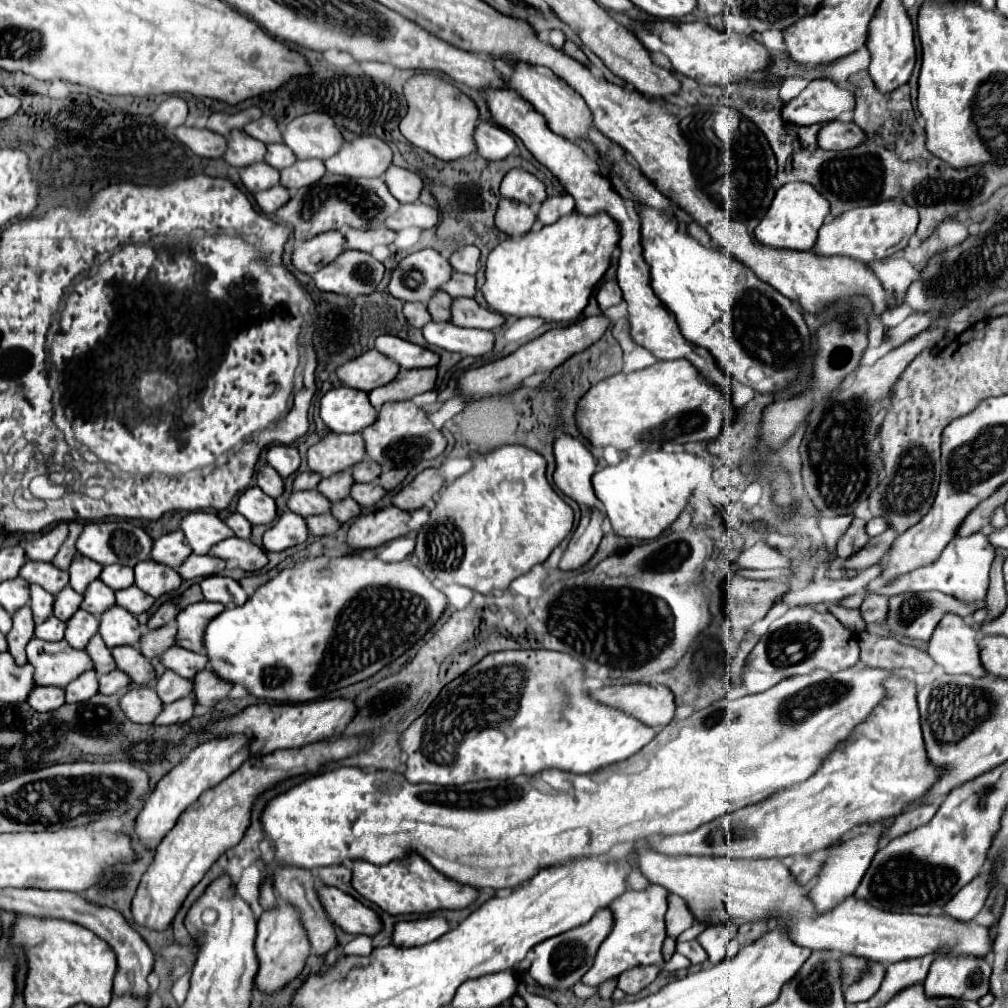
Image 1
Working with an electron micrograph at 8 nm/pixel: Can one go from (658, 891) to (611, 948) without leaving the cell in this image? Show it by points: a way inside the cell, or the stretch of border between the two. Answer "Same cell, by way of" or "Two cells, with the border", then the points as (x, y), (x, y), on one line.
Same cell, by way of (650, 908)

